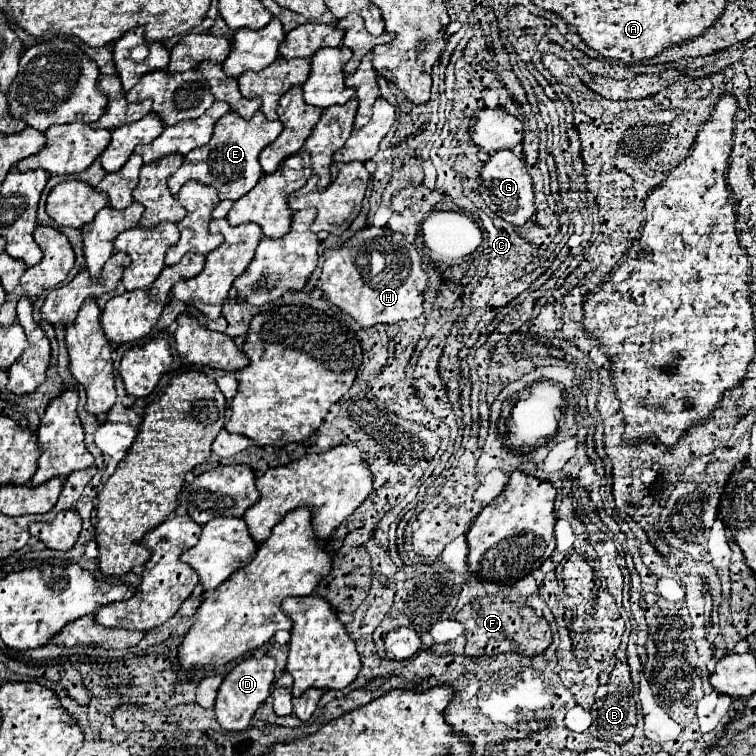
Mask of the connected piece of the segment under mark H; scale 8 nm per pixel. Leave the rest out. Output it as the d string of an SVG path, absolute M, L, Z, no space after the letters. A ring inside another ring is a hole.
M367 227L357 231L341 247L327 249L323 257L323 273L319 279L323 295L361 327L411 321L423 313L421 303L429 275L423 269L419 253L401 233L387 227Z

